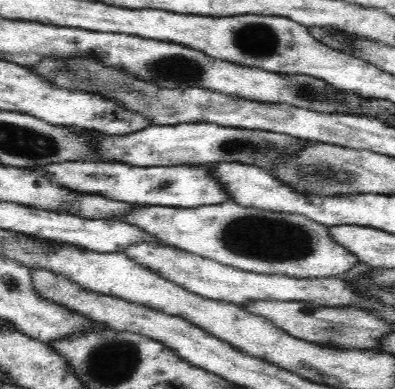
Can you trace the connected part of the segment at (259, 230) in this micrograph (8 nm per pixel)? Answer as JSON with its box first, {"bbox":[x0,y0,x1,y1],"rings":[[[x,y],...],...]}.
{"bbox":[123,201,362,281],"rings":[[[233,201],[222,205],[199,206],[198,208],[147,206],[132,211],[123,221],[139,226],[169,246],[175,246],[180,250],[246,272],[286,275],[290,278],[307,281],[315,278],[345,280],[345,274],[358,263],[362,263],[359,262],[357,256],[354,256],[349,250],[346,250],[345,246],[338,244],[331,237],[330,226],[314,222],[302,214],[272,212],[255,208],[255,206],[240,206]]]}

